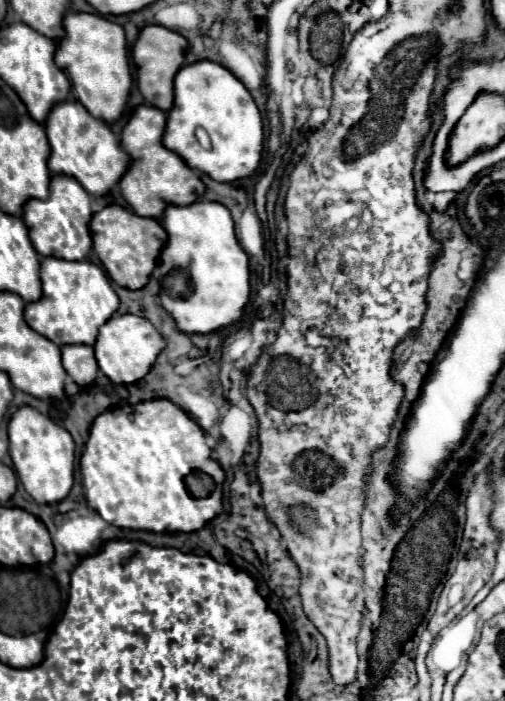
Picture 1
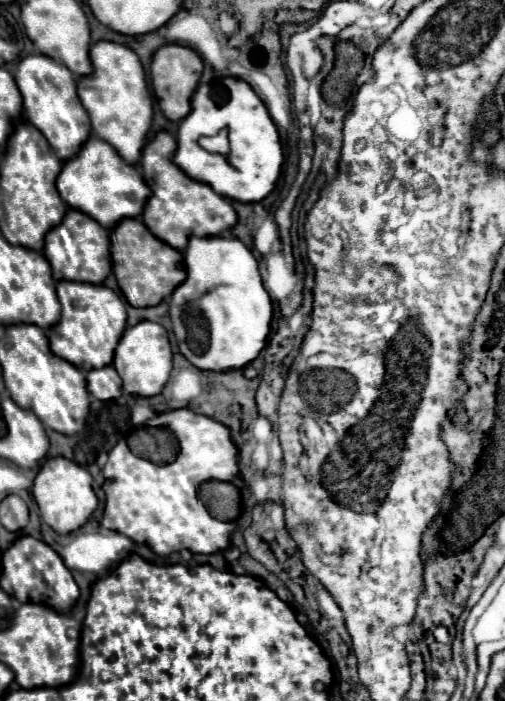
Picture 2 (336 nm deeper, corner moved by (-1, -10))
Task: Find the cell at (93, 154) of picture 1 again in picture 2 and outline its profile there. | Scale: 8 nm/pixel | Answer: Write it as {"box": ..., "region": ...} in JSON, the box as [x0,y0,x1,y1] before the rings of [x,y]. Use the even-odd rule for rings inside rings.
{"box":[56,136,152,230],"region":[[[90,136],[82,144],[78,154],[64,162],[56,186],[62,200],[70,208],[80,208],[80,212],[88,212],[88,216],[92,216],[108,230],[124,218],[138,218],[144,210],[144,200],[148,200],[148,196],[152,194],[136,168],[126,164],[108,142],[96,136]]]}

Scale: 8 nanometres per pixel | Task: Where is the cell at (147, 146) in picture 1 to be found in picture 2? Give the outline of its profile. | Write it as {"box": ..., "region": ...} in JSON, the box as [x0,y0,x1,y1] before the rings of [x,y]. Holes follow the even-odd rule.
{"box":[140,130,236,250],"region":[[[160,130],[154,136],[154,140],[148,142],[142,150],[140,168],[146,184],[152,190],[152,196],[148,198],[142,212],[142,222],[156,238],[170,244],[176,250],[182,250],[192,234],[216,236],[222,230],[232,228],[236,224],[236,212],[232,204],[224,196],[216,194],[208,184],[196,182],[188,178],[180,168],[176,168],[176,164],[172,162],[174,152],[176,152],[176,138],[164,130]]]}

